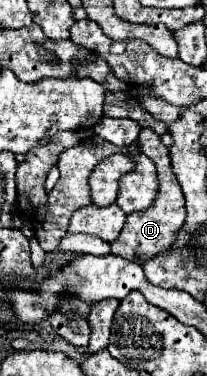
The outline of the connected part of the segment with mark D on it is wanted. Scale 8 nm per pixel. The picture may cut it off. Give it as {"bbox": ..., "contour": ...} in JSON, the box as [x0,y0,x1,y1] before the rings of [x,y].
{"bbox":[111,128,185,264],"contour":[[[143,128],[139,132],[137,142],[139,142],[139,150],[145,156],[149,156],[157,166],[159,190],[157,190],[157,198],[153,200],[153,204],[147,210],[127,214],[127,220],[125,220],[123,230],[119,232],[119,238],[115,242],[111,242],[111,254],[121,256],[121,258],[131,260],[131,262],[137,262],[137,264],[143,264],[145,260],[153,258],[155,254],[163,252],[165,248],[169,248],[173,244],[177,230],[185,222],[185,198],[183,198],[181,186],[179,186],[179,182],[171,170],[169,148],[161,142],[161,138],[151,128]]]}

